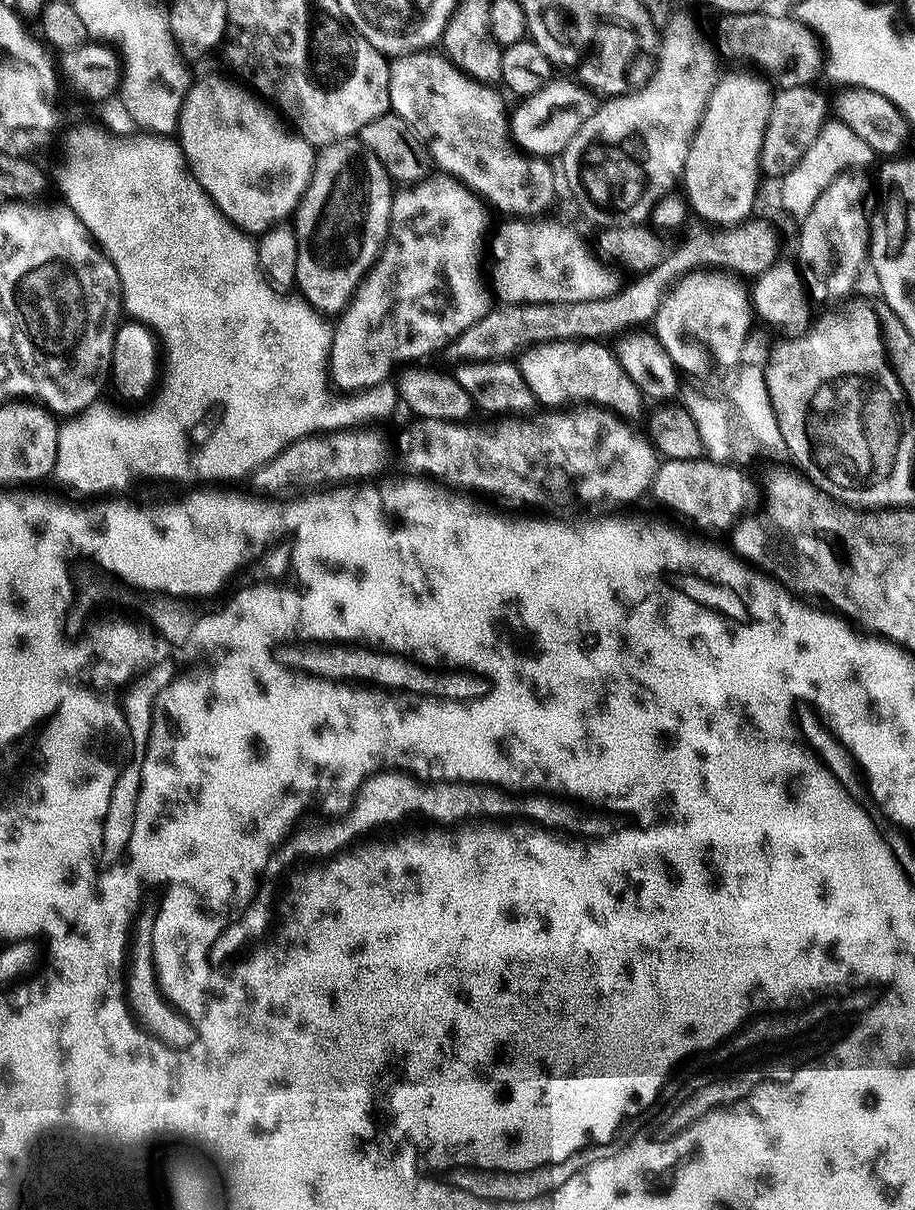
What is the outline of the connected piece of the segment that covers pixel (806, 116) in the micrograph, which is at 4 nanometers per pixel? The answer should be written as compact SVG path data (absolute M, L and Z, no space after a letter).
M810 86L789 88L775 95L772 102L772 113L762 138L760 151L760 170L765 177L779 182L799 162L802 153L815 140L823 126L826 115L820 101L814 101L815 89Z

